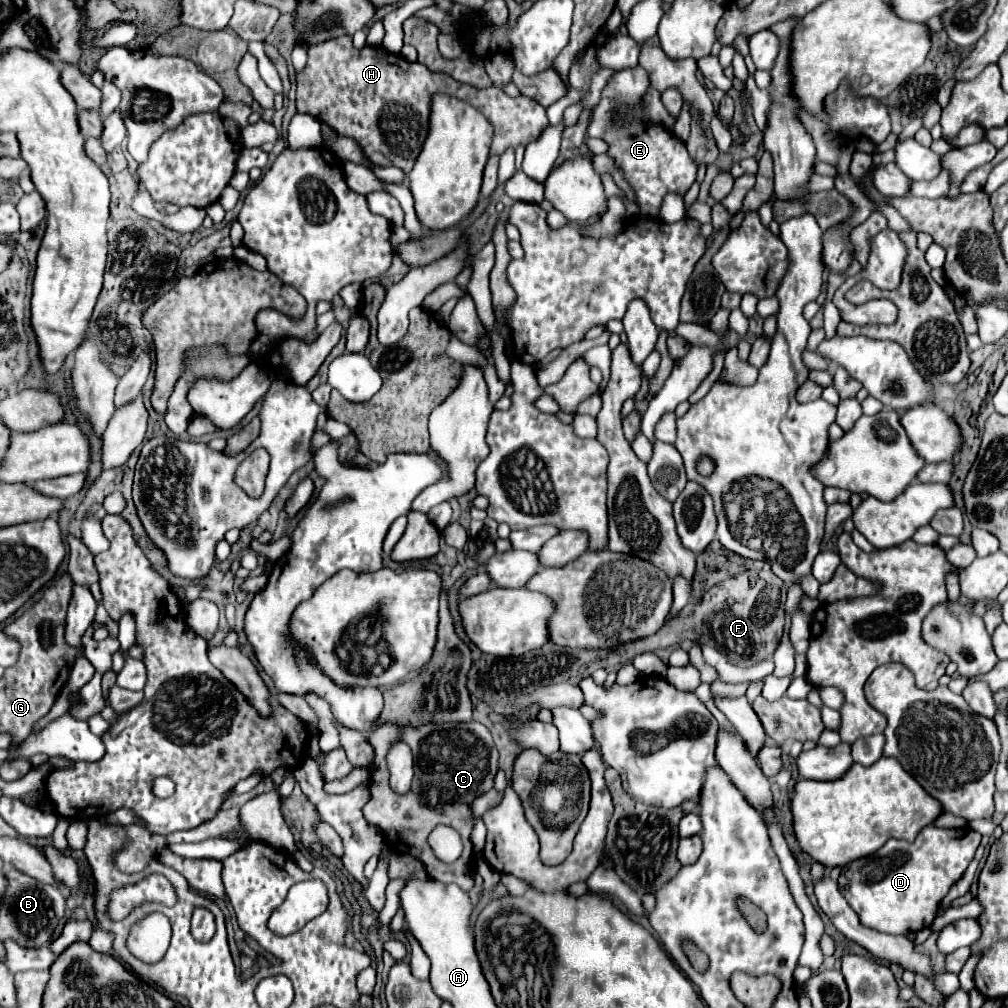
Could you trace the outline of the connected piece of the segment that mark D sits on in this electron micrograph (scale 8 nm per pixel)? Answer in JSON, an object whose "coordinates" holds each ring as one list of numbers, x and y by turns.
{"coordinates":[[933,824,925,826,913,842,891,838,877,850,877,886,875,854,859,858,845,866,839,876,839,890,849,906,859,914,861,924,885,934,917,932,933,924,943,896,953,882,961,878,981,842,981,834,971,828,947,830]]}

